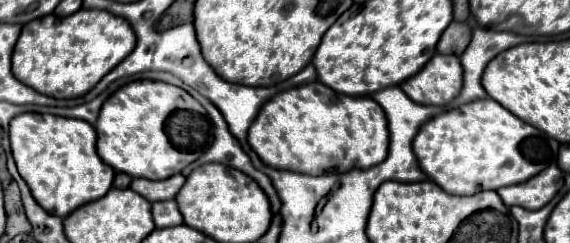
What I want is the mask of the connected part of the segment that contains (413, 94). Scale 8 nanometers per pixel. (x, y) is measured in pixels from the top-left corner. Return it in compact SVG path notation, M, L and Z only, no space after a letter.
M436 53L418 75L406 79L402 91L422 105L448 105L462 89L462 65L454 55Z

